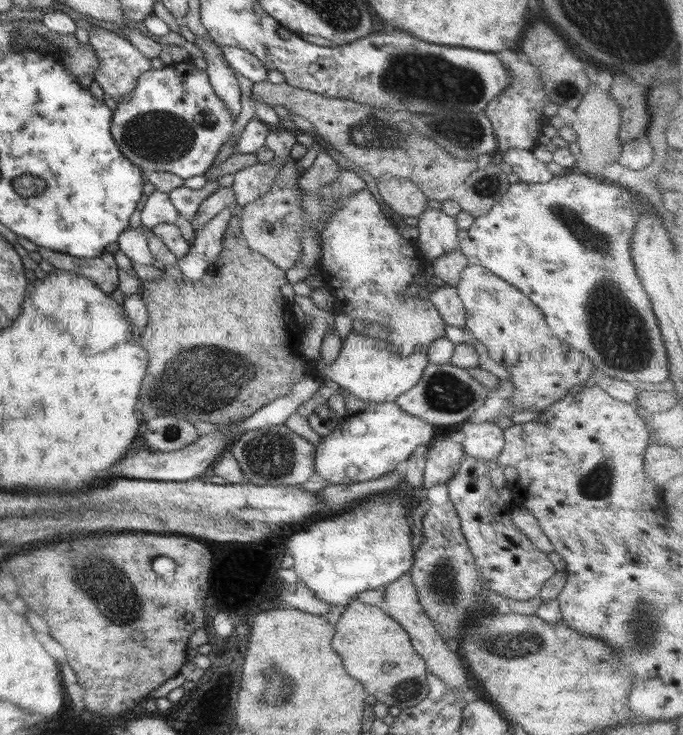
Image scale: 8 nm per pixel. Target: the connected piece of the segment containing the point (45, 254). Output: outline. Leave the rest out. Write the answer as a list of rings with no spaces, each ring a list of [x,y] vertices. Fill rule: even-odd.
[[[38,247],[37,252],[56,269],[70,271],[89,278],[110,296],[112,296],[112,292],[118,289],[119,266],[112,253],[105,251],[98,258],[78,258],[44,247]]]

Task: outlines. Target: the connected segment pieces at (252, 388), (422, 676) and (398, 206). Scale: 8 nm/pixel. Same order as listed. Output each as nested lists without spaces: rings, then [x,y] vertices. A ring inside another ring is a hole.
[[[234,215],[230,218],[226,231],[222,238],[222,250],[218,254],[218,260],[210,264],[200,280],[191,280],[186,275],[182,279],[172,277],[163,271],[160,278],[145,280],[140,283],[140,293],[145,302],[149,319],[143,328],[142,334],[138,337],[142,348],[148,352],[150,360],[148,372],[142,382],[142,392],[140,392],[140,402],[142,408],[138,411],[142,421],[150,420],[155,416],[176,416],[188,422],[202,421],[215,425],[230,424],[231,422],[241,422],[245,418],[252,416],[259,408],[270,402],[286,396],[295,384],[304,380],[309,375],[314,375],[312,371],[306,369],[310,365],[309,359],[303,354],[301,349],[301,338],[304,336],[305,328],[300,326],[293,318],[290,310],[290,303],[283,296],[283,285],[287,284],[285,271],[270,262],[263,254],[252,250],[240,228],[241,220]]]
[[[351,600],[345,612],[334,622],[335,635],[331,645],[341,656],[350,676],[362,682],[366,693],[378,702],[401,709],[420,704],[430,692],[428,665],[414,648],[409,634],[376,606]]]
[[[380,177],[378,192],[384,203],[403,217],[417,217],[428,207],[428,198],[414,182],[398,177]]]

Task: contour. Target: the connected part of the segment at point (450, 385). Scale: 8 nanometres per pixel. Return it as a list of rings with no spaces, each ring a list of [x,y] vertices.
[[[432,364],[424,368],[420,380],[410,390],[395,398],[404,412],[434,424],[438,429],[455,429],[475,418],[480,407],[488,400],[488,388],[468,374],[466,368],[450,364]]]

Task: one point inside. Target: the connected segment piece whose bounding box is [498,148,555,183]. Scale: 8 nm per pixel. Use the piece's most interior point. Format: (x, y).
(529, 169)

